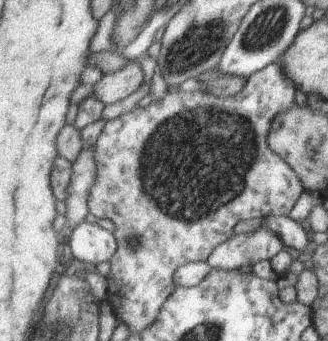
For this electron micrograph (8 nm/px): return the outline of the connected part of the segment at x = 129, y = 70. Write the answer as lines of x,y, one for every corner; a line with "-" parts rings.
142,58
130,62
116,72
109,71
100,77
99,82
94,86
93,95
106,105
118,103
142,87
142,83
145,82
145,69
145,61

